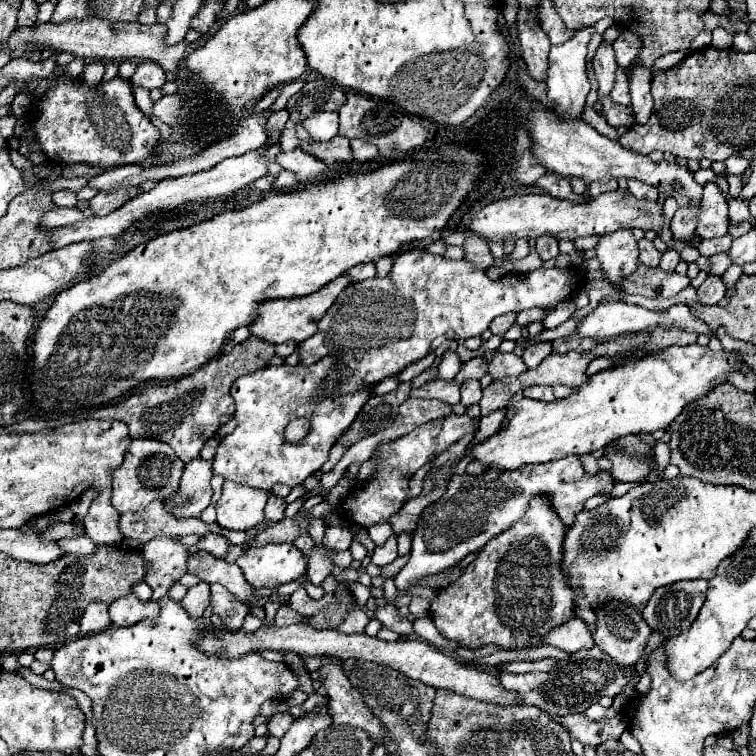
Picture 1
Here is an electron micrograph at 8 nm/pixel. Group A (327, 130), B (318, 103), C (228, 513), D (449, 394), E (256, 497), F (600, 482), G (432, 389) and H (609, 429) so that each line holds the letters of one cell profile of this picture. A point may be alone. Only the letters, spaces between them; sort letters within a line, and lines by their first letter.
A
B
C E
D G
F
H

